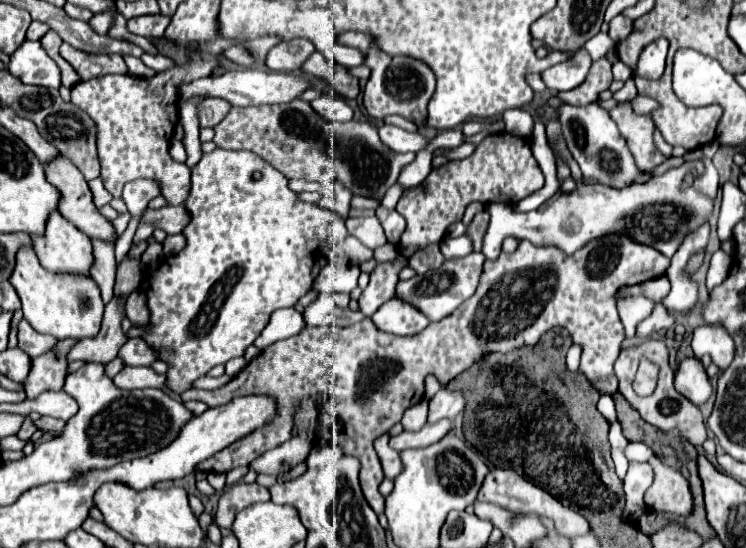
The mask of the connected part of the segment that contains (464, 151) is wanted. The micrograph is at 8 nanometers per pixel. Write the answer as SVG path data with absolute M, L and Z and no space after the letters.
M464 143L459 147L445 150L443 155L448 158L448 160L460 160L470 156L475 148L476 145L473 143Z

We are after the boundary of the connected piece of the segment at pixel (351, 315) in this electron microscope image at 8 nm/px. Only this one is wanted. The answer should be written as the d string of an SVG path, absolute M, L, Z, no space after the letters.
M318 294L318 298L306 306L302 316L304 316L306 328L326 326L326 324L350 326L350 324L360 322L364 318L360 312L352 312L348 308L338 308L330 294Z

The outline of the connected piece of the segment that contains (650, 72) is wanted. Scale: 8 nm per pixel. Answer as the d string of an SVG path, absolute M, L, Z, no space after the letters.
M660 38L656 44L648 44L636 64L636 74L648 80L656 80L660 76L660 70L664 70L664 56L668 52L668 40Z

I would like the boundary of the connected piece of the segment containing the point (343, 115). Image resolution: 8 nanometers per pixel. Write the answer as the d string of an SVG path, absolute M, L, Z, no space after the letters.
M326 94L318 100L312 100L310 104L320 116L324 116L326 120L332 120L332 122L346 122L346 120L352 120L352 116L354 116L352 108L340 96Z

